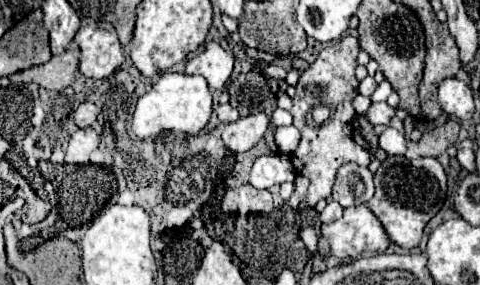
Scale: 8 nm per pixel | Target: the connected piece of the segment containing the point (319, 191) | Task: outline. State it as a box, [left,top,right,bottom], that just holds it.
[290,35,370,207]

